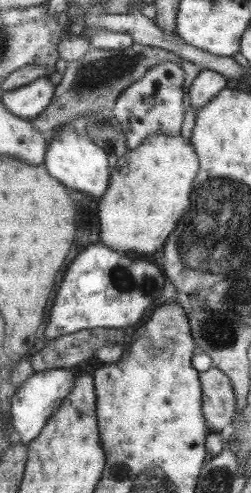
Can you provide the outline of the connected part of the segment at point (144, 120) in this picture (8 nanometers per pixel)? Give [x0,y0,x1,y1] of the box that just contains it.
[111,62,184,150]

